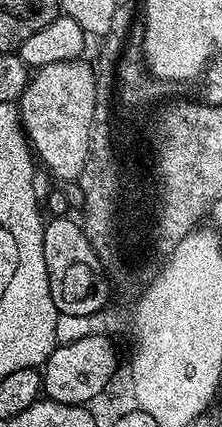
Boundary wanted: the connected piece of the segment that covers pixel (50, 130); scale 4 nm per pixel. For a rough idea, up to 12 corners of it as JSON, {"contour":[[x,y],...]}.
{"contour":[[85,59],[40,66],[19,98],[36,156],[76,182],[96,107]]}

